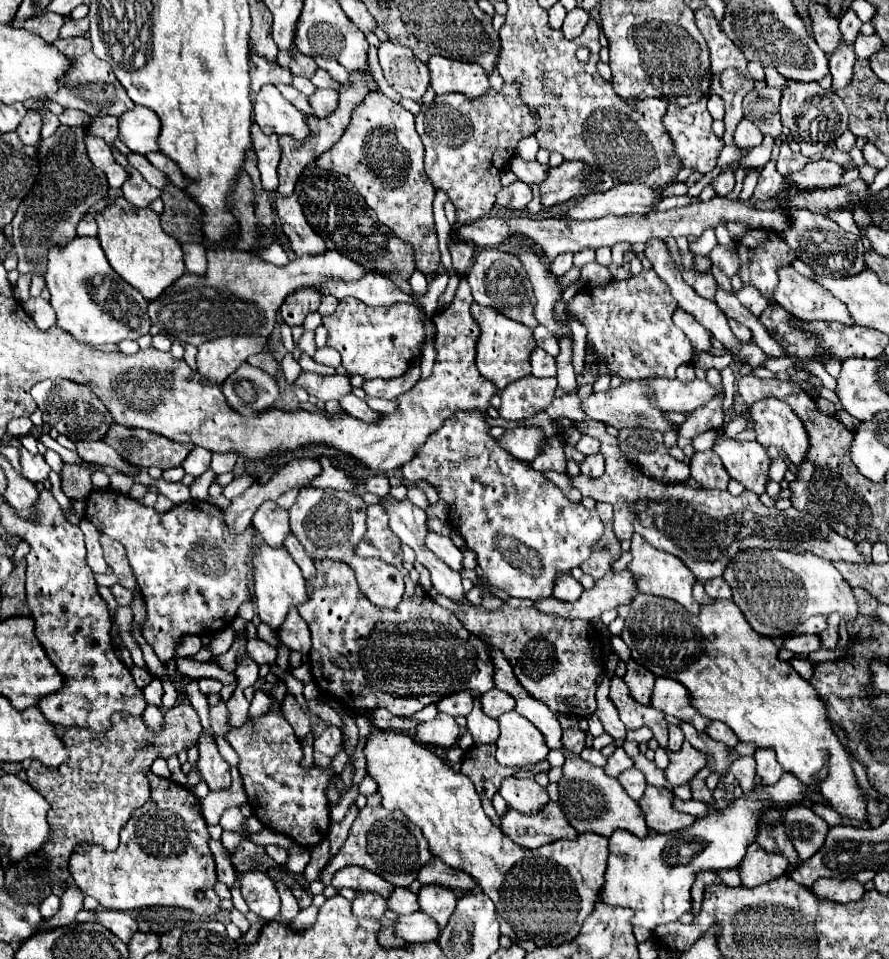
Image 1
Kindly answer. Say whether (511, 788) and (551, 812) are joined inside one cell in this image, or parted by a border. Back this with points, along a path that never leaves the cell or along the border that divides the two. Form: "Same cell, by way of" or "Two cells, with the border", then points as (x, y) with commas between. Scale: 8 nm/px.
Two cells, with the border (508, 807), (526, 813), (526, 815), (533, 815), (539, 811), (539, 808), (542, 808), (551, 801)

